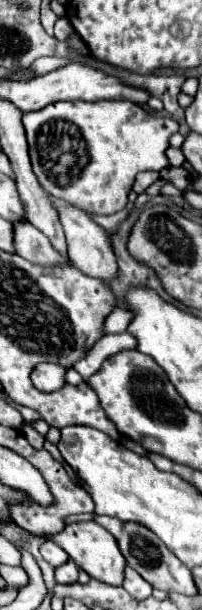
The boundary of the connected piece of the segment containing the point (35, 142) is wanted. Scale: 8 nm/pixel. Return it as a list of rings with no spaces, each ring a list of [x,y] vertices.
[[[125,100],[49,104],[41,112],[25,112],[23,126],[41,188],[89,214],[123,210],[139,172],[169,168],[165,150],[169,138],[179,130],[171,116],[151,116]]]

